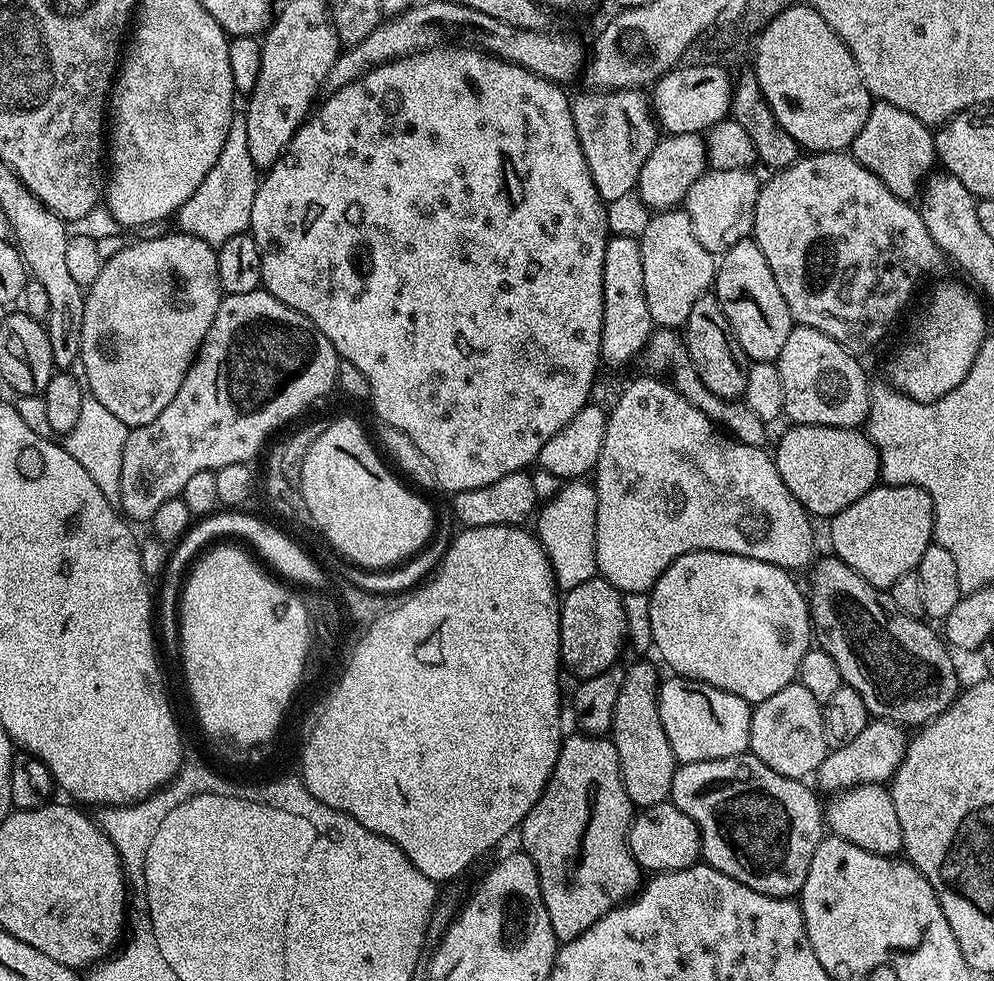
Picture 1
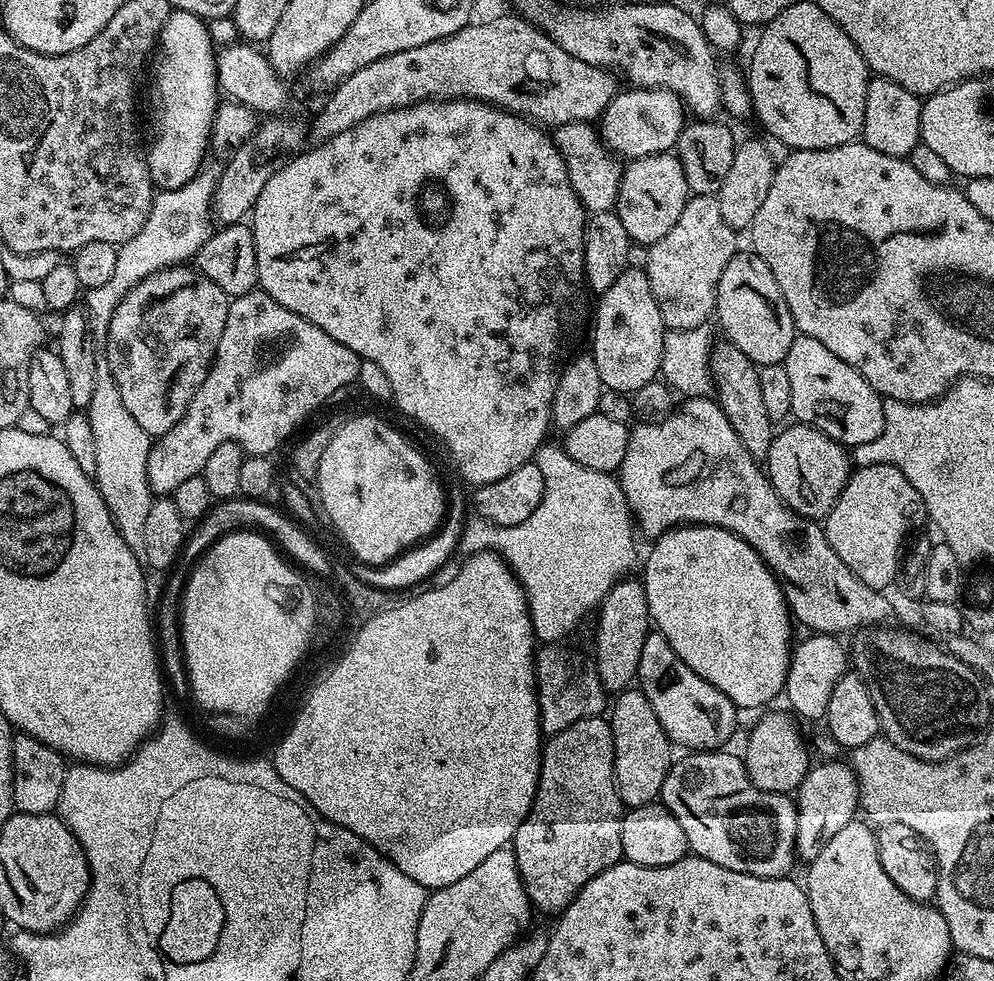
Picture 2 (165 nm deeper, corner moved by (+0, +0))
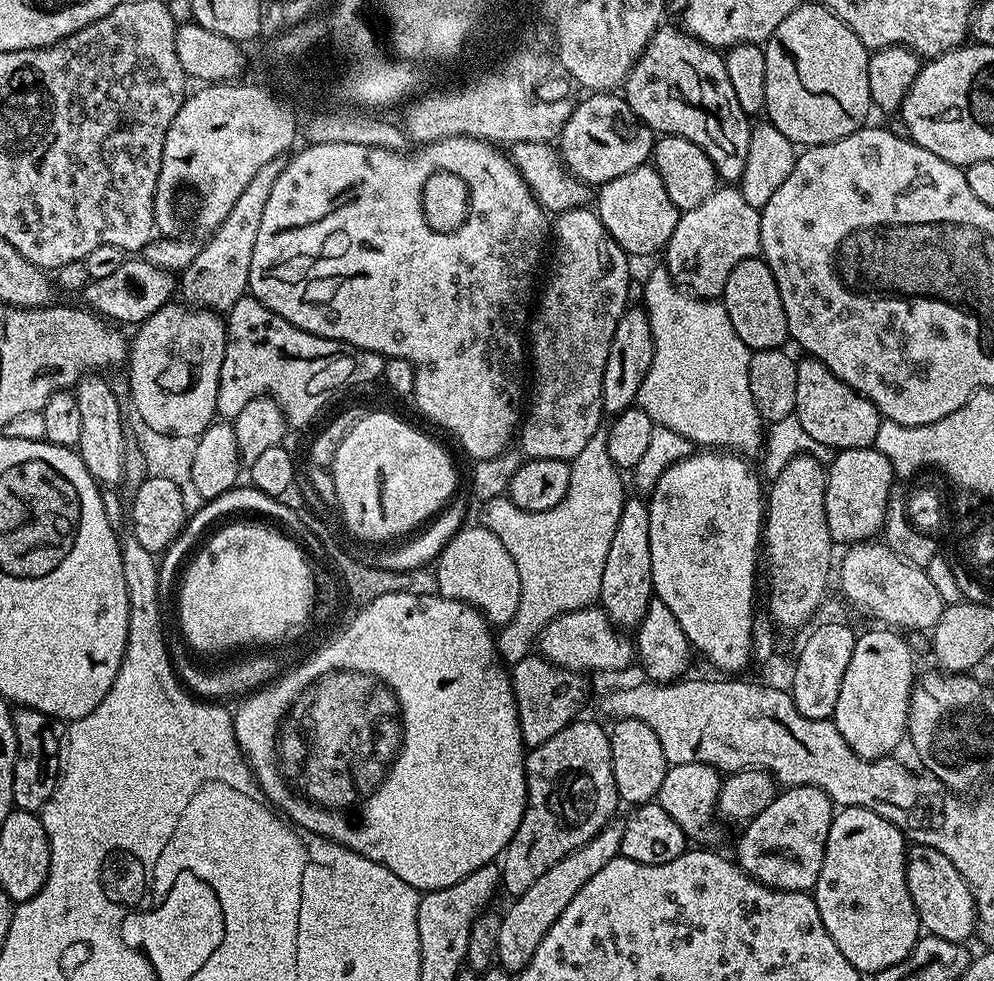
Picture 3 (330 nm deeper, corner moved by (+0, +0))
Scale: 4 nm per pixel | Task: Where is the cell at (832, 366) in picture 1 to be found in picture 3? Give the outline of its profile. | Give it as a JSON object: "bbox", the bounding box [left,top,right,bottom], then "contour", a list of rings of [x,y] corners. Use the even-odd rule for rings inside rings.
{"bbox":[796,355,881,450],"contour":[[[805,355],[796,360],[798,374],[798,398],[796,411],[807,434],[822,445],[839,450],[842,448],[870,448],[876,443],[881,414],[865,396],[860,396],[846,382],[842,382],[822,362]]]}

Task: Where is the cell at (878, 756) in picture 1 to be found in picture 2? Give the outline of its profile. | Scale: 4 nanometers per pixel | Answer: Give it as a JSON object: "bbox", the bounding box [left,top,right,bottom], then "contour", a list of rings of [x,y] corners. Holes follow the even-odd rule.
{"bbox":[794,760,860,862],"contour":[[[828,760],[825,764],[813,763],[805,774],[803,782],[796,789],[794,799],[798,814],[796,855],[801,861],[810,862],[818,858],[818,854],[822,854],[822,846],[827,840],[834,838],[834,834],[838,834],[842,826],[857,819],[860,808],[860,787],[856,776],[852,773],[851,763],[839,764],[836,760]]]}

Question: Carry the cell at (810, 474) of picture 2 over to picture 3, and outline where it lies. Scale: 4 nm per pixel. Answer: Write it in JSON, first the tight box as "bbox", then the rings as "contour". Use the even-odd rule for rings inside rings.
{"bbox":[762,455,834,628],"contour":[[[812,455],[796,456],[783,467],[782,472],[777,476],[771,477],[770,484],[772,489],[766,492],[766,507],[764,509],[764,521],[762,523],[762,576],[768,579],[768,605],[766,611],[775,621],[784,628],[800,628],[816,611],[820,608],[820,603],[824,600],[824,591],[828,588],[828,575],[833,575],[834,560],[832,564],[832,548],[834,549],[834,541],[830,534],[830,526],[826,526],[826,468]]]}

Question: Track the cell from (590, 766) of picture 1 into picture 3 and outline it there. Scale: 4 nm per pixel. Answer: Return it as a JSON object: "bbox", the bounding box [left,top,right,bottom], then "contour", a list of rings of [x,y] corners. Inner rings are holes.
{"bbox":[502,718,618,897],"contour":[[[577,718],[573,720],[570,726],[558,730],[558,734],[554,734],[554,738],[550,738],[550,742],[542,742],[542,746],[531,749],[524,757],[524,777],[528,787],[528,805],[524,807],[524,817],[514,834],[514,838],[508,843],[507,848],[502,853],[502,861],[504,860],[504,864],[502,863],[502,888],[503,891],[509,892],[509,897],[521,896],[541,874],[546,874],[546,870],[550,870],[550,866],[554,866],[554,862],[562,862],[562,858],[566,858],[566,854],[570,854],[584,844],[588,844],[590,838],[594,838],[594,834],[598,834],[598,830],[602,830],[607,826],[608,821],[617,815],[616,804],[618,805],[618,797],[616,794],[616,783],[614,782],[614,770],[612,769],[609,733],[602,725],[595,724],[592,720],[584,719]]]}

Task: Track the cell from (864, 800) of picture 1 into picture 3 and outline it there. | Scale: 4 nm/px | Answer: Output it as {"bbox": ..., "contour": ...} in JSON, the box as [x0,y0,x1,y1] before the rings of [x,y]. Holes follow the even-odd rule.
{"bbox":[906,846,976,944],"contour":[[[916,846],[913,849],[908,852],[906,886],[910,890],[910,898],[916,907],[923,931],[955,944],[968,942],[976,932],[976,903],[966,882],[958,870],[954,870],[954,862],[950,862],[946,854],[927,846]]]}

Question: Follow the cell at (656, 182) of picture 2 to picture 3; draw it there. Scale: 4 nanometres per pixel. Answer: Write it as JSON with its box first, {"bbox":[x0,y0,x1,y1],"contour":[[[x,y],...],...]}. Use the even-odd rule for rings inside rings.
{"bbox":[594,163,681,258],"contour":[[[651,163],[599,185],[594,196],[594,211],[600,217],[602,226],[606,226],[610,238],[614,238],[620,249],[632,258],[663,253],[681,214],[674,202],[670,202],[670,194],[666,194],[666,186],[662,186],[662,178]]]}

